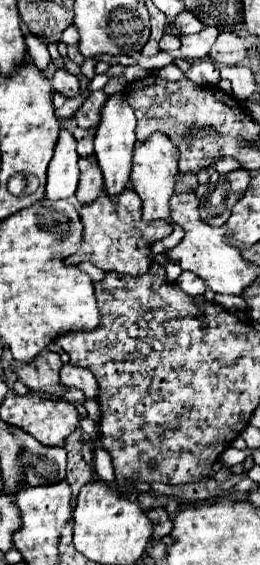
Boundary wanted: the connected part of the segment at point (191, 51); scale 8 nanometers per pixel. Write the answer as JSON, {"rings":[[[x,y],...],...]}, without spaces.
{"rings":[[[204,27],[200,33],[196,35],[184,35],[180,41],[182,41],[182,47],[180,47],[180,57],[186,59],[186,61],[198,61],[198,59],[204,59],[208,57],[210,53],[210,47],[212,43],[216,41],[216,35],[218,35],[218,27]]]}

